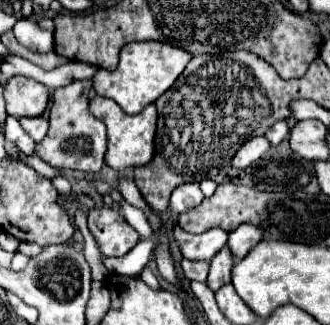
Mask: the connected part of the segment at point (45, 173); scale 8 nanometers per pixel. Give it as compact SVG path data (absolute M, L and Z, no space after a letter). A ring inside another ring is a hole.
M21 153L19 160L32 167L40 176L45 177L49 180L61 174L59 169L48 165L35 155L26 156Z

